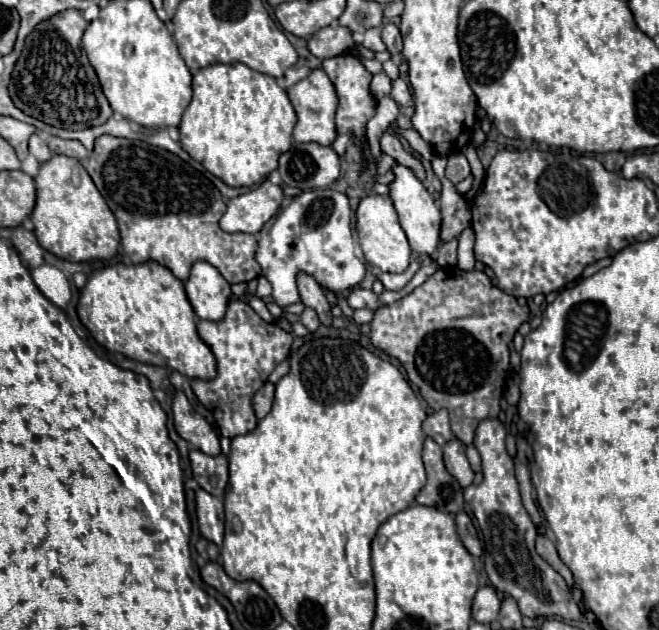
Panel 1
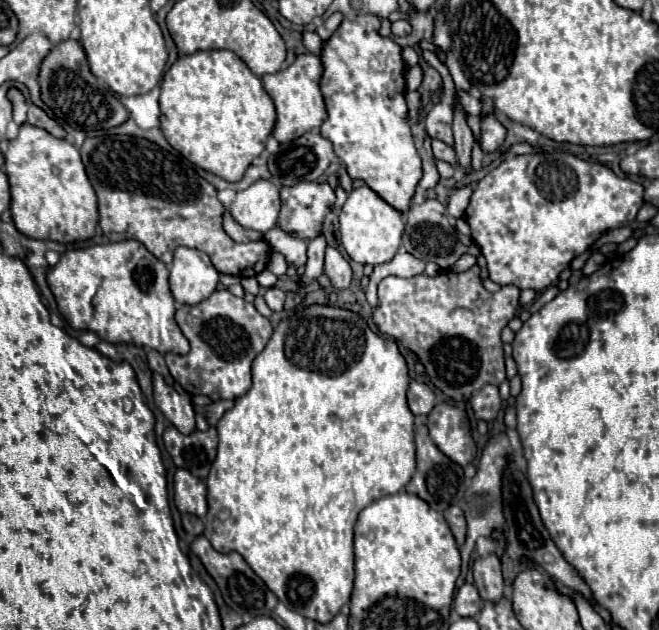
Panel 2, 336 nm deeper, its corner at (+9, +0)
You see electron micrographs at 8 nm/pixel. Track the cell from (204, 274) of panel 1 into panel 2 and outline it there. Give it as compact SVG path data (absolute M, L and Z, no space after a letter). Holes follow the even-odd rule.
M177 247L169 283L177 303L197 305L217 289L219 273L205 253L189 247Z

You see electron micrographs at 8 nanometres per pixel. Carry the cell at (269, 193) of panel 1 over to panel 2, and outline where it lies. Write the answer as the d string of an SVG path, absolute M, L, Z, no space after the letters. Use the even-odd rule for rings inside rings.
M255 181L251 187L237 193L227 211L241 227L265 233L277 225L279 207L279 189L271 181Z

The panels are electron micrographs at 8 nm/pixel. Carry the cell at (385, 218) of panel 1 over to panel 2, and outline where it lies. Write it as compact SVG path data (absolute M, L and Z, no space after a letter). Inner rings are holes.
M367 185L353 189L339 213L339 231L341 231L341 245L345 247L347 255L365 265L381 265L389 263L397 249L401 247L403 237L403 219L401 213L395 211L391 205L387 205L375 191L371 191Z

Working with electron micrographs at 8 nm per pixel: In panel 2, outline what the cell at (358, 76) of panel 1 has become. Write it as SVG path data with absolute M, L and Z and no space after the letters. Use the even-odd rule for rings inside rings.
M357 15L355 21L343 21L337 33L325 41L321 51L321 93L325 97L329 117L321 125L321 135L333 143L335 155L345 163L351 179L363 179L385 203L389 203L399 213L407 213L421 181L421 159L405 121L405 65L401 59L401 47L391 37L381 37L377 31L377 17Z

